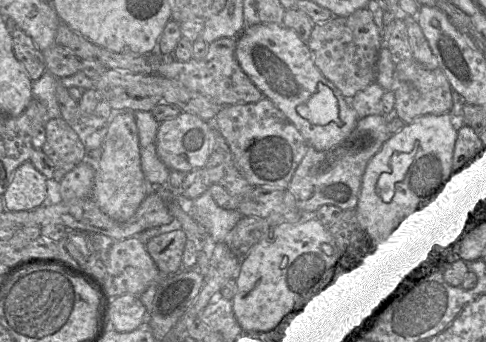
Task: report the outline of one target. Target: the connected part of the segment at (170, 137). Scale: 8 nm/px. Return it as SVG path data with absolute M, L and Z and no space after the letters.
M181 112L178 116L159 123L156 152L170 169L188 173L203 168L214 148L214 133L209 123L198 116Z

